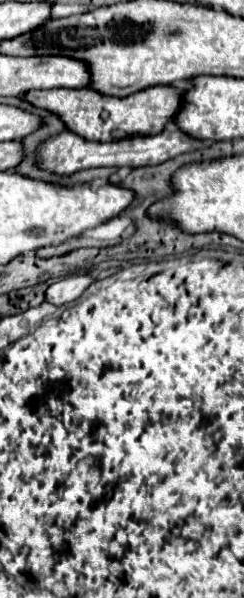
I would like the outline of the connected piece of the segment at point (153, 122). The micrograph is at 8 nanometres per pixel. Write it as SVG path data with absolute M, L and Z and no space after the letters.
M150 87L132 97L108 97L96 93L96 89L48 89L48 91L34 91L26 93L26 99L40 109L58 113L60 119L66 123L68 131L92 141L116 141L136 135L156 135L164 131L164 127L172 121L172 117L180 109L182 95L176 87Z

